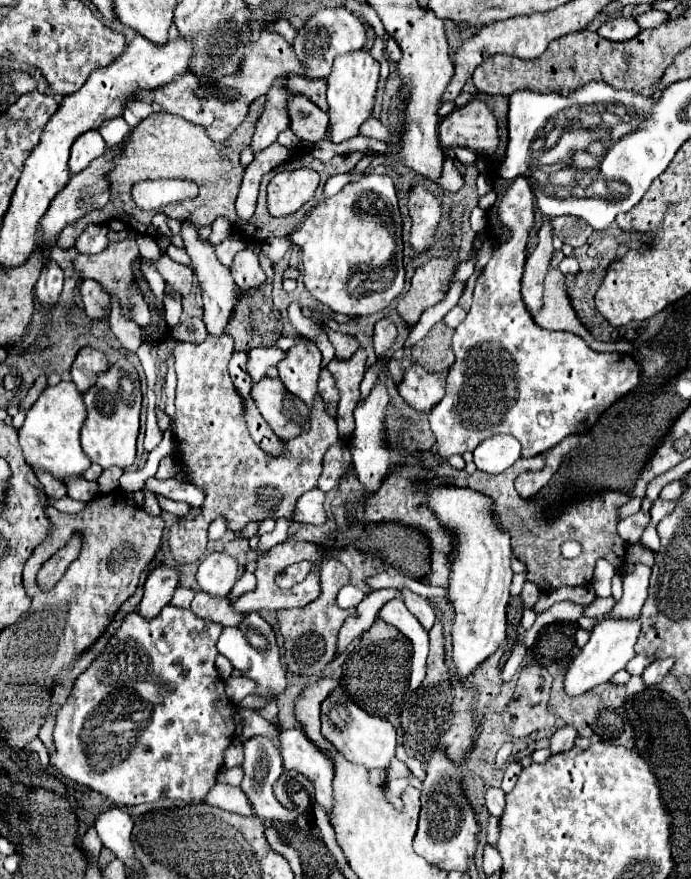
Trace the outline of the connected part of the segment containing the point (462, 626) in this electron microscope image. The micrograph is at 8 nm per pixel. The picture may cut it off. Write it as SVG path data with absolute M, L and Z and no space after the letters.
M423 483L425 505L437 517L439 525L451 535L449 553L449 583L447 595L453 605L453 649L451 661L459 679L469 677L483 661L507 643L507 603L511 599L509 587L511 571L511 537L501 529L493 513L493 499L471 487Z

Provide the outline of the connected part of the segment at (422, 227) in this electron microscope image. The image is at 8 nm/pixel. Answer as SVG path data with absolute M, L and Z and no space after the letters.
M421 185L413 187L409 195L409 215L413 219L411 245L423 253L433 245L433 233L441 219L441 203Z

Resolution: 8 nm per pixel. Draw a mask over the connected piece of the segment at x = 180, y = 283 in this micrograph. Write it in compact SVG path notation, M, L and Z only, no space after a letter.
M161 253L161 257L157 261L147 261L151 267L155 267L167 289L171 289L173 293L179 293L181 297L189 295L193 289L193 269L181 263L175 263L167 253Z

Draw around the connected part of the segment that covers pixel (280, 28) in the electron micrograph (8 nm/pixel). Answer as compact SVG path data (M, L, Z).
M279 19L277 23L273 23L273 29L283 37L283 39L287 39L289 41L289 45L293 45L293 39L295 39L295 29L293 29L293 25L287 21L287 19Z

